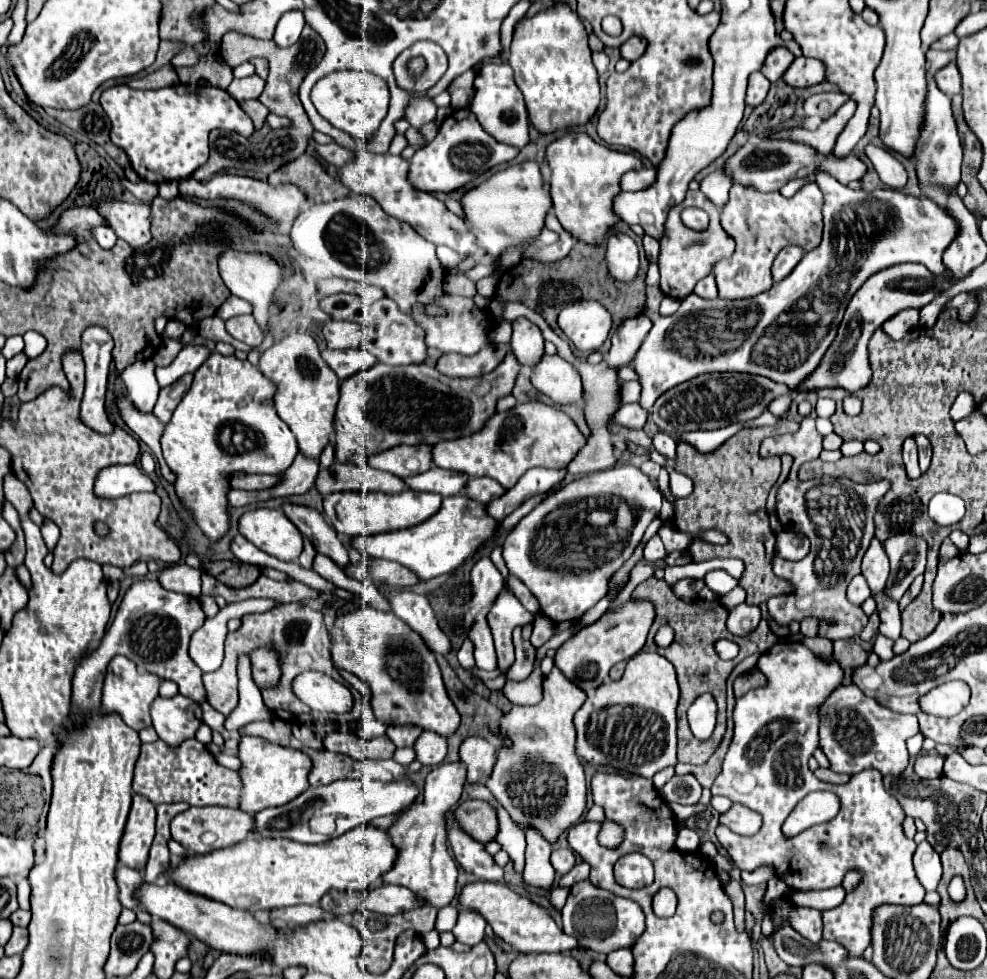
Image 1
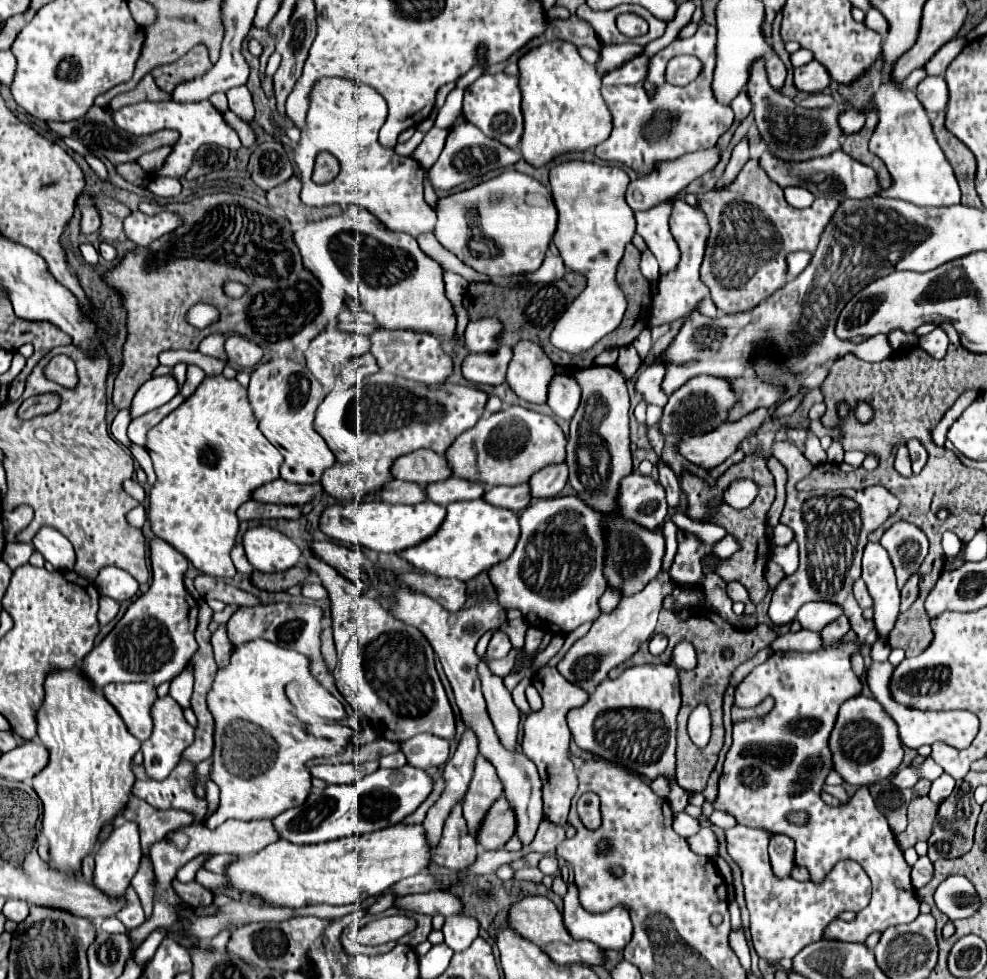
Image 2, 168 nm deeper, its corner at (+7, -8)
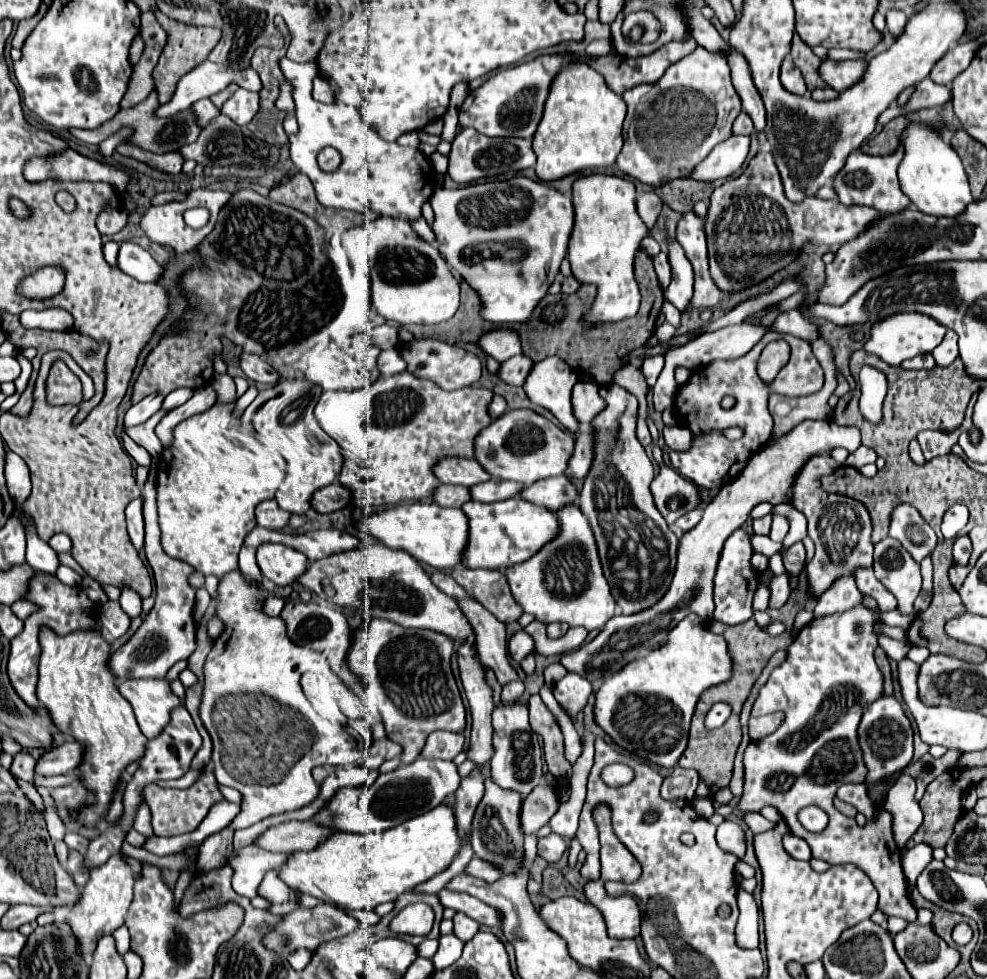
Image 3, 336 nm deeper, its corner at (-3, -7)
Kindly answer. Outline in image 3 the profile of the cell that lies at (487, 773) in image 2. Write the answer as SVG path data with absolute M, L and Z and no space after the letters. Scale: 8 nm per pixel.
M485 779L485 795L473 817L473 851L479 859L491 863L503 875L519 873L523 869L525 849L523 849L523 831L519 829L519 805L521 797L515 791L505 791Z

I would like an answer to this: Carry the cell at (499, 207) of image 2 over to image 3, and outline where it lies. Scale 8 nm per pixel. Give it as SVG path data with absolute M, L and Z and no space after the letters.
M513 177L507 181L479 183L461 189L437 187L429 201L435 213L431 231L435 233L437 249L451 269L477 291L481 299L481 319L493 325L527 323L539 299L547 295L559 273L559 265L567 255L567 243L573 229L571 199L547 183L531 181L527 177Z

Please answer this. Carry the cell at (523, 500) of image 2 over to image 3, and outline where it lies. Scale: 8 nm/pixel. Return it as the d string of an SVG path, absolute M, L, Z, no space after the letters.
M559 475L551 479L541 479L539 483L525 487L521 497L535 505L543 505L555 511L559 507L567 507L567 503L577 503L579 491L567 475Z

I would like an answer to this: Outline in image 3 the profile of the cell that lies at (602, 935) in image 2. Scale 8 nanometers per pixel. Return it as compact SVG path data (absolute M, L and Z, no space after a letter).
M601 879L587 883L585 895L603 913L609 937L627 939L639 935L641 913L637 901L631 895L619 895L619 897L607 895Z

